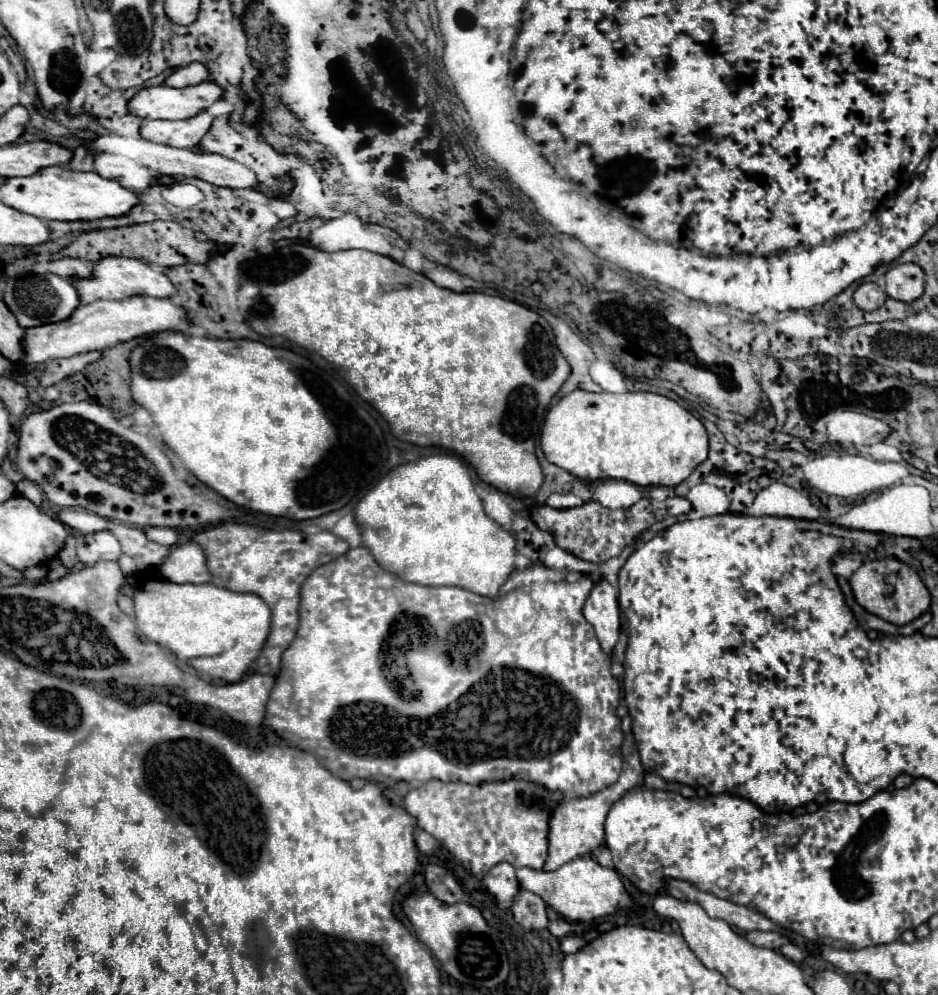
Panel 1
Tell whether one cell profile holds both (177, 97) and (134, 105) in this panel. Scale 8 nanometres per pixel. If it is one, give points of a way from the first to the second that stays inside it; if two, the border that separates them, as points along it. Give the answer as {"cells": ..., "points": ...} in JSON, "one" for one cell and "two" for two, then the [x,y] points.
{"cells":"one","points":[[147,107]]}

